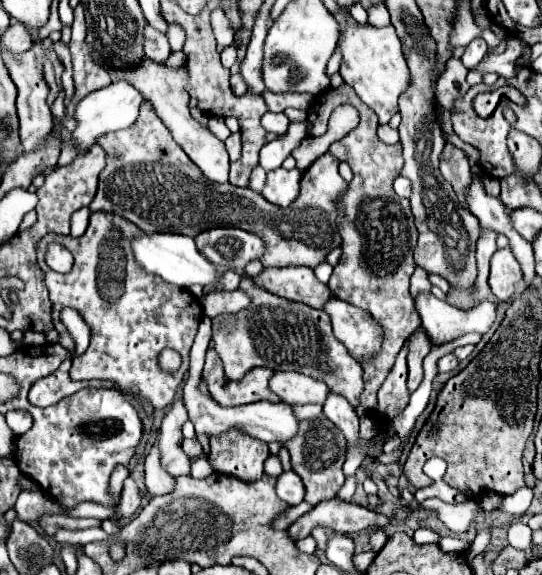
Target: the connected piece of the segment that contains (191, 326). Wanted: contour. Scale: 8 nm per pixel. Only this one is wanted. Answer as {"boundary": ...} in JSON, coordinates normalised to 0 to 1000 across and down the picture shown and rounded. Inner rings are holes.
{"boundary":[[[170,369],[166,393],[148,414],[85,407],[70,421],[70,463],[77,466],[81,490],[92,504],[96,560],[111,581],[107,595],[125,612],[137,612],[137,595],[107,553],[118,532],[140,536],[170,574],[162,609],[148,619],[133,619],[129,657],[203,661],[229,685],[269,692],[284,713],[303,713],[317,703],[325,678],[347,647],[347,616],[373,557],[373,532],[347,504],[266,477],[251,456],[244,456],[244,435],[236,428],[244,407],[258,407],[258,397],[210,372]],[[92,421],[118,424],[133,438],[137,463],[125,477],[107,477],[85,463],[81,438]],[[303,605],[317,605],[336,619],[336,637],[321,650],[303,650],[292,640],[292,616]]]}

